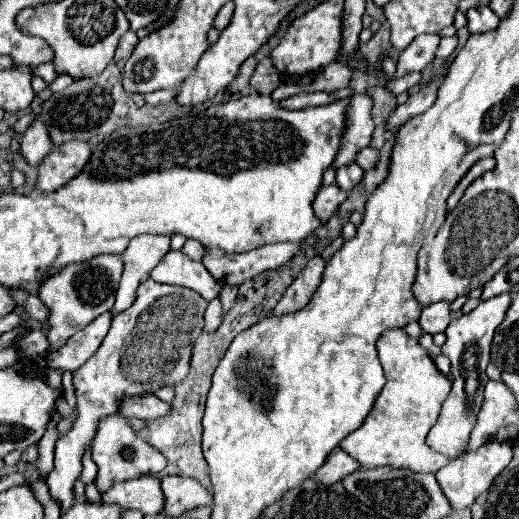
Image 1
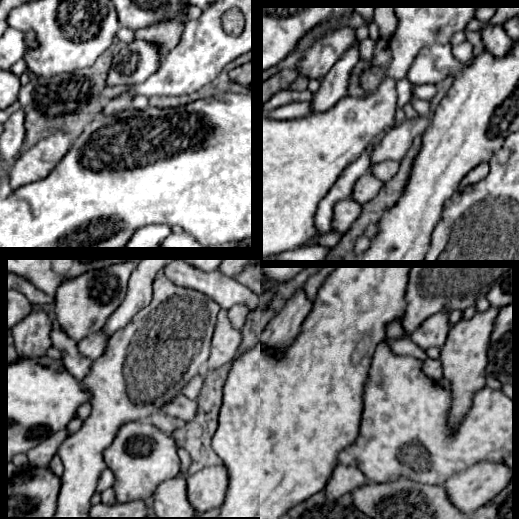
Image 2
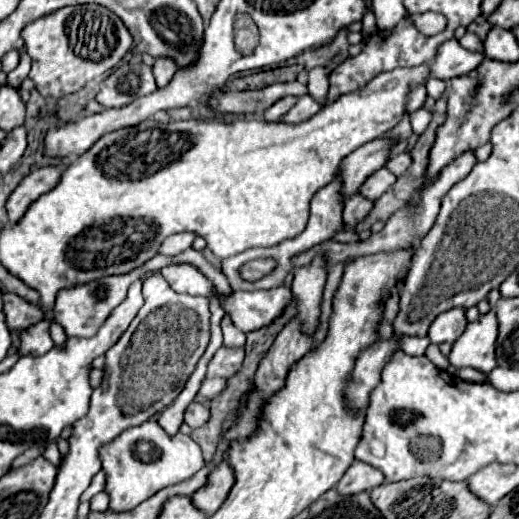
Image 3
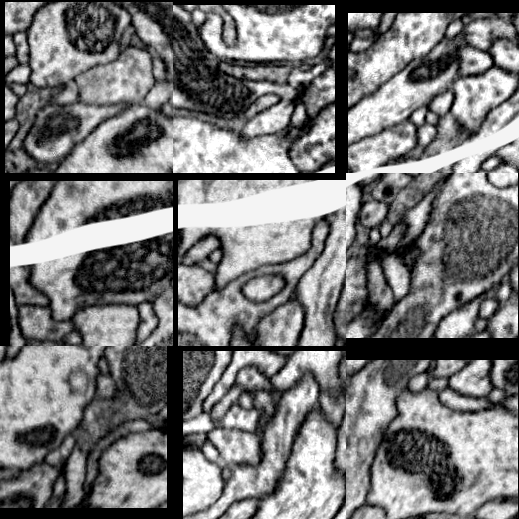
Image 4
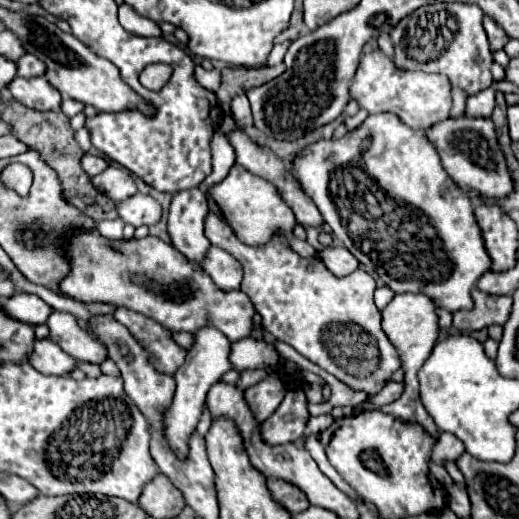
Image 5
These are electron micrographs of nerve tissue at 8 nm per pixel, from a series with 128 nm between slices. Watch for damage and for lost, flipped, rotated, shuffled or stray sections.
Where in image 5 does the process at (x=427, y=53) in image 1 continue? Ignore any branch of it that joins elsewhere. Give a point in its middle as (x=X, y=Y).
(x=26, y=68)

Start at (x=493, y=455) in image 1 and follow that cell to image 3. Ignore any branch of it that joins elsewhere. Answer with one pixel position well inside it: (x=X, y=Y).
(x=491, y=484)

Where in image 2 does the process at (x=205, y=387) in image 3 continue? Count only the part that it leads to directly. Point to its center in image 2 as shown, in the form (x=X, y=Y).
(x=195, y=389)

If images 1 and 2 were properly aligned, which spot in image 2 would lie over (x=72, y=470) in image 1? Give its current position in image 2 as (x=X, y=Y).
(x=80, y=467)

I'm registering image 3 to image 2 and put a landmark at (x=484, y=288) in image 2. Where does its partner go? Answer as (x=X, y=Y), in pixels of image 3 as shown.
(x=491, y=280)

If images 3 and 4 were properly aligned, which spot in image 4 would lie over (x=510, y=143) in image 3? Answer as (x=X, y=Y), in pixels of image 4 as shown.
(x=513, y=160)

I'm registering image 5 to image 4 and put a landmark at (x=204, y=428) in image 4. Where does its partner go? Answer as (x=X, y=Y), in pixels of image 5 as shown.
(x=330, y=404)

